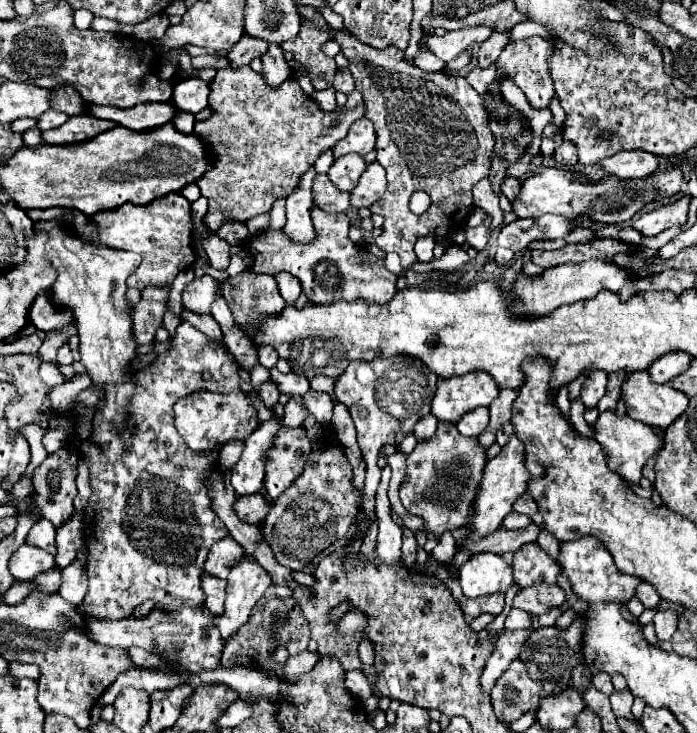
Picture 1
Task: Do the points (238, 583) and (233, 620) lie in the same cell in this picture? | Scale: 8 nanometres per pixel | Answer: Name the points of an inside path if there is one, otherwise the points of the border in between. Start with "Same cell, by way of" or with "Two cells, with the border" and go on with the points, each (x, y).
Same cell, by way of (235, 602)

